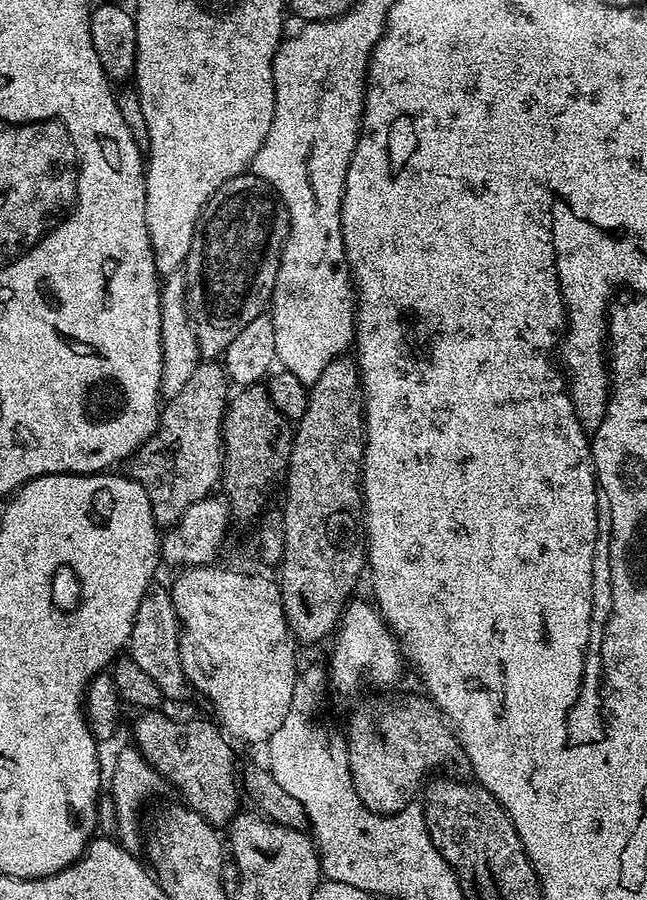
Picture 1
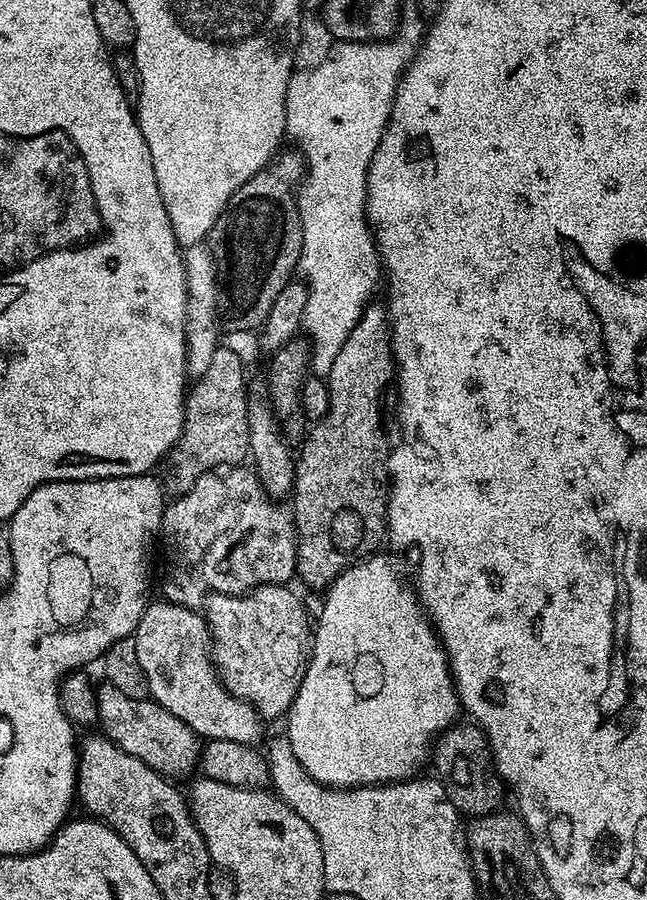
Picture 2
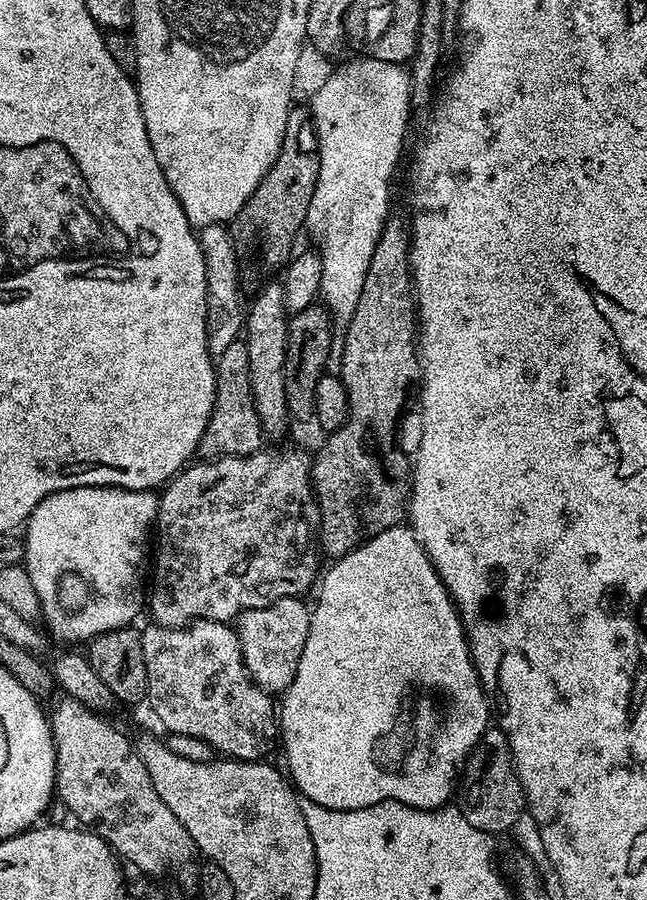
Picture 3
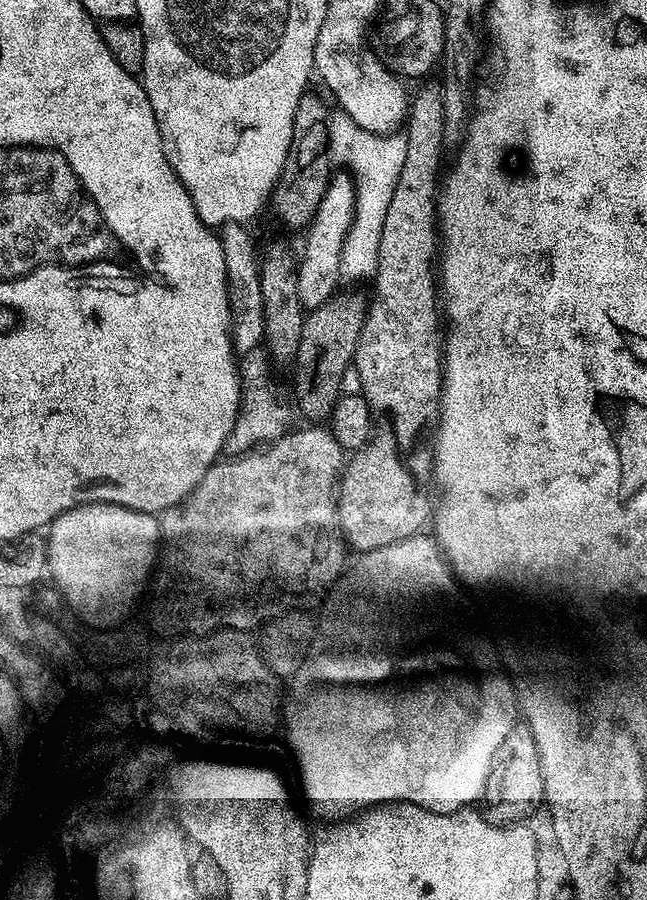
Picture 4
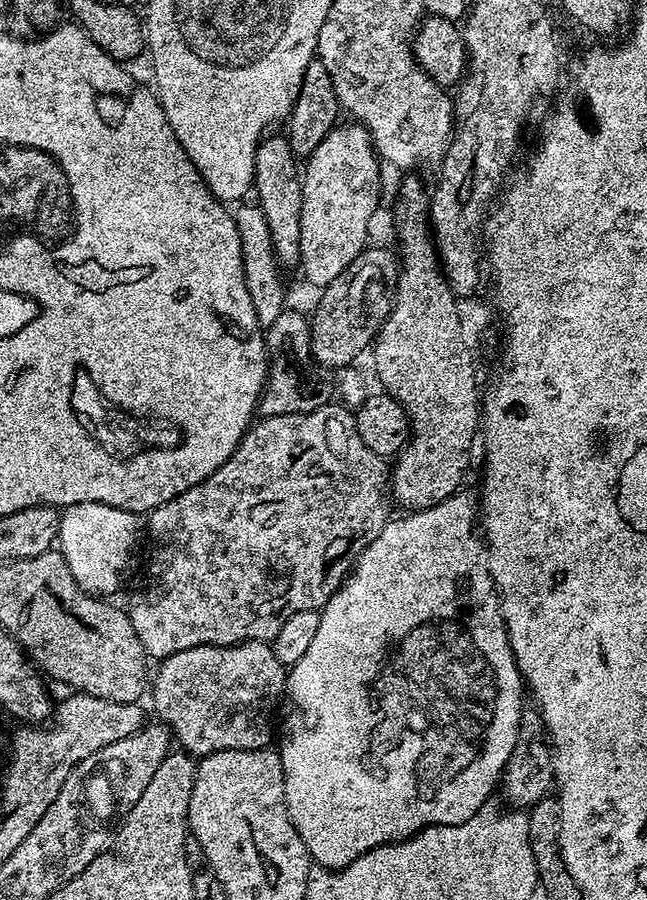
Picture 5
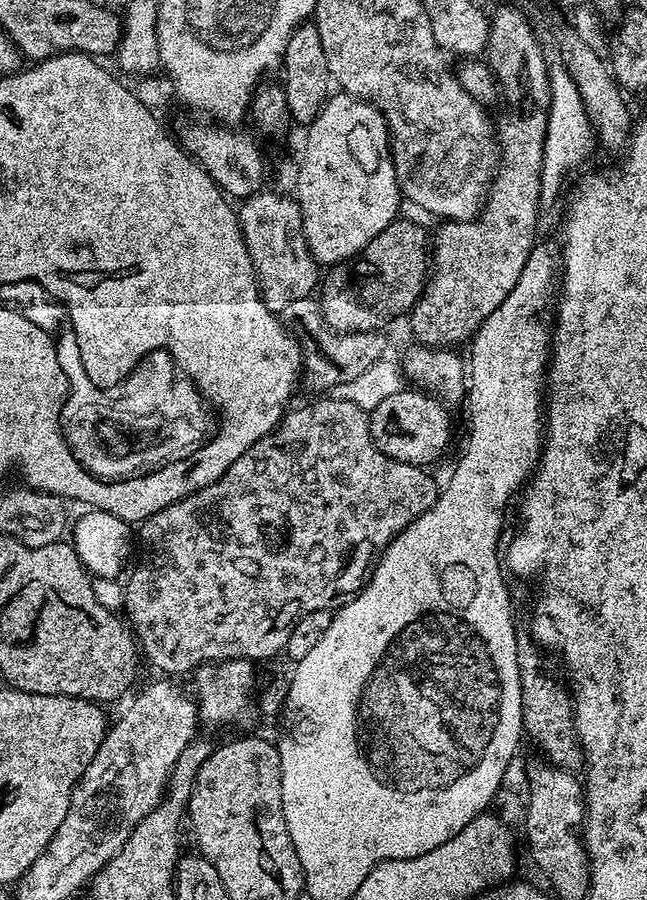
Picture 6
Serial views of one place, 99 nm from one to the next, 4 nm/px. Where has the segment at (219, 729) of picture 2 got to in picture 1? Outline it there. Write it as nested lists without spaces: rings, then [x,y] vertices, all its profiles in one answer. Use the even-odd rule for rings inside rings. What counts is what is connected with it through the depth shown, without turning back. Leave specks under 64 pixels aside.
[[[150,586],[144,591],[142,602],[138,606],[138,614],[134,618],[132,633],[126,645],[127,655],[154,682],[158,682],[161,693],[172,700],[180,700],[190,692],[188,680],[184,677],[180,661],[180,620],[176,617],[171,591],[167,587]]]

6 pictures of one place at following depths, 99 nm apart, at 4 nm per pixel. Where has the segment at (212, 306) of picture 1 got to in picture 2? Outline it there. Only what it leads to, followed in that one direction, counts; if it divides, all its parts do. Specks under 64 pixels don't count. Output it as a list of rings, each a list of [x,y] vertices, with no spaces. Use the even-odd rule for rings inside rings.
[[[281,151],[268,167],[234,190],[206,237],[218,262],[219,283],[232,288],[228,320],[236,328],[259,329],[263,325],[274,298],[293,279],[300,262],[302,222],[295,195],[306,169],[299,151],[291,151]]]

